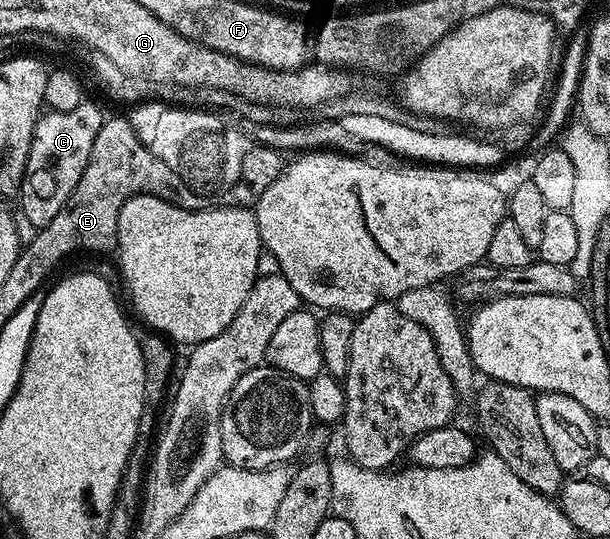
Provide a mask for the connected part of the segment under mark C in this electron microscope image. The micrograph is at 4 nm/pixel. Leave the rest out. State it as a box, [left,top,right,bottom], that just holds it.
[19,101,106,229]

